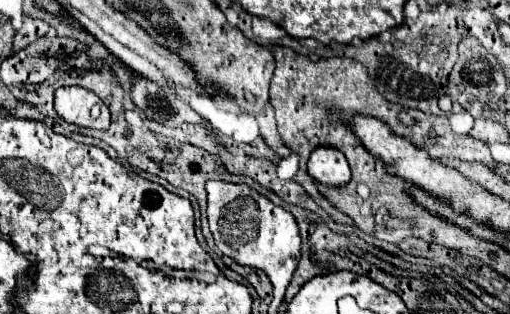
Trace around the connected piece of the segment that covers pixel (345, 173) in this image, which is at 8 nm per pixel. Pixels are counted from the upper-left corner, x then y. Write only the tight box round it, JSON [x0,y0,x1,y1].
[308,148,350,186]

